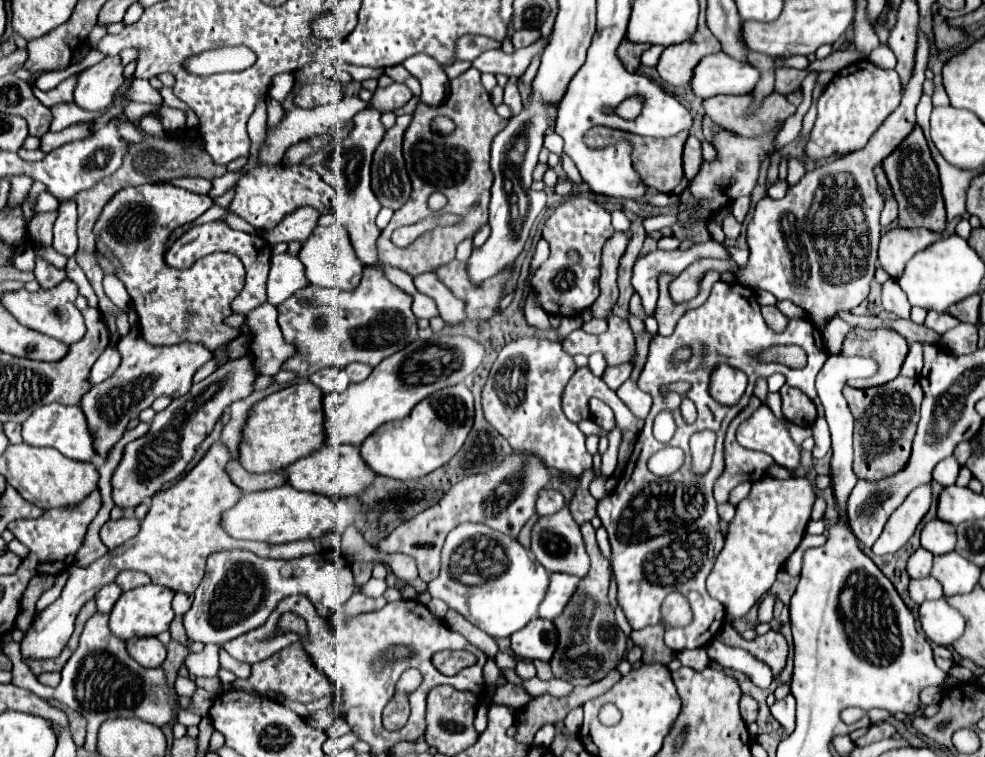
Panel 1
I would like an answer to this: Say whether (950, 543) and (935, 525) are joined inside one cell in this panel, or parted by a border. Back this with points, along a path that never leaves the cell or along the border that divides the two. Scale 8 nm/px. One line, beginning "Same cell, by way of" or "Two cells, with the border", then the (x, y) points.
Same cell, by way of (941, 534)

